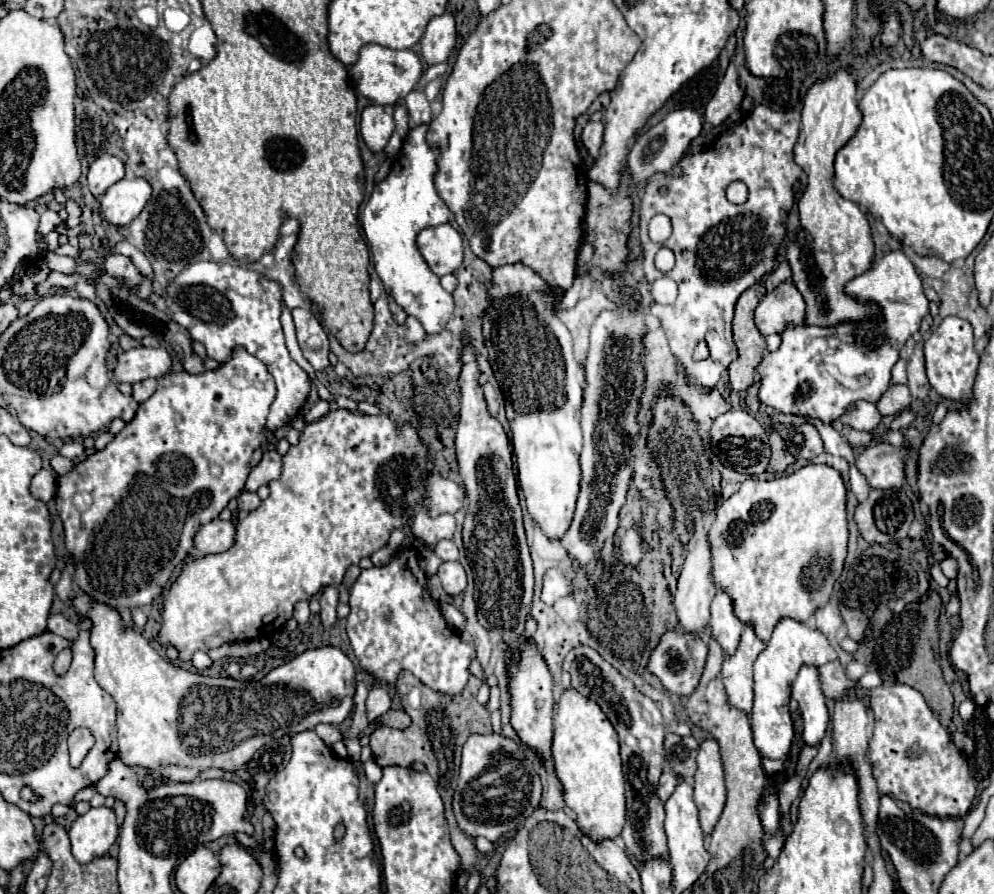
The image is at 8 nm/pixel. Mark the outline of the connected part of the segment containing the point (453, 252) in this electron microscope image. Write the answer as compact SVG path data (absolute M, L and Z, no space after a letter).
M440 224L426 228L418 236L418 248L436 276L454 274L462 264L464 242L460 232L452 224Z

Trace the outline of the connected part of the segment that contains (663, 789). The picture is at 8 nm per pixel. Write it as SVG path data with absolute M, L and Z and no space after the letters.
M664 770L664 774L660 776L660 782L658 782L658 798L662 802L666 802L670 798L670 794L674 792L676 784L678 784L678 776L672 770Z

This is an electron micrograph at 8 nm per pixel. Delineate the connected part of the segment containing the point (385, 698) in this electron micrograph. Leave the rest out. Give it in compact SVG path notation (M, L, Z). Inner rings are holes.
M374 684L368 692L368 700L366 700L366 714L368 720L374 722L378 720L382 714L386 714L390 710L390 694L384 686Z

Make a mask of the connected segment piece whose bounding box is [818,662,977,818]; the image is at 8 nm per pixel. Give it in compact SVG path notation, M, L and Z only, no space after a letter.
M840 662L824 664L818 670L826 698L840 700L850 688L858 688L858 692L870 696L874 736L868 746L868 760L874 768L880 794L890 794L896 800L910 802L912 808L930 816L962 818L968 814L977 795L977 782L970 776L964 756L954 746L950 730L936 720L918 690L899 682L883 683L872 690L862 688L860 682L846 676Z

